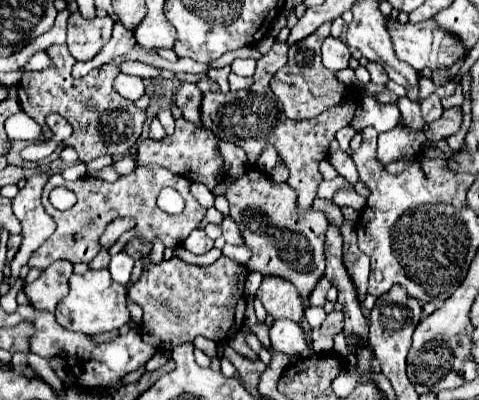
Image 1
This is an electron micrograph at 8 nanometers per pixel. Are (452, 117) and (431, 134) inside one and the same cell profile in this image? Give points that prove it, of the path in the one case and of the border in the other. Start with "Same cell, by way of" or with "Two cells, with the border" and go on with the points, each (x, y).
Same cell, by way of (447, 127)

